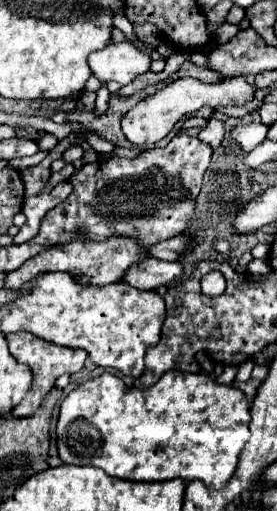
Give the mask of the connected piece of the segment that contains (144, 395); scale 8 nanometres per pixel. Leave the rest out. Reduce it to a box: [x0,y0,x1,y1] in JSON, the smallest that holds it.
[56,371,250,489]

